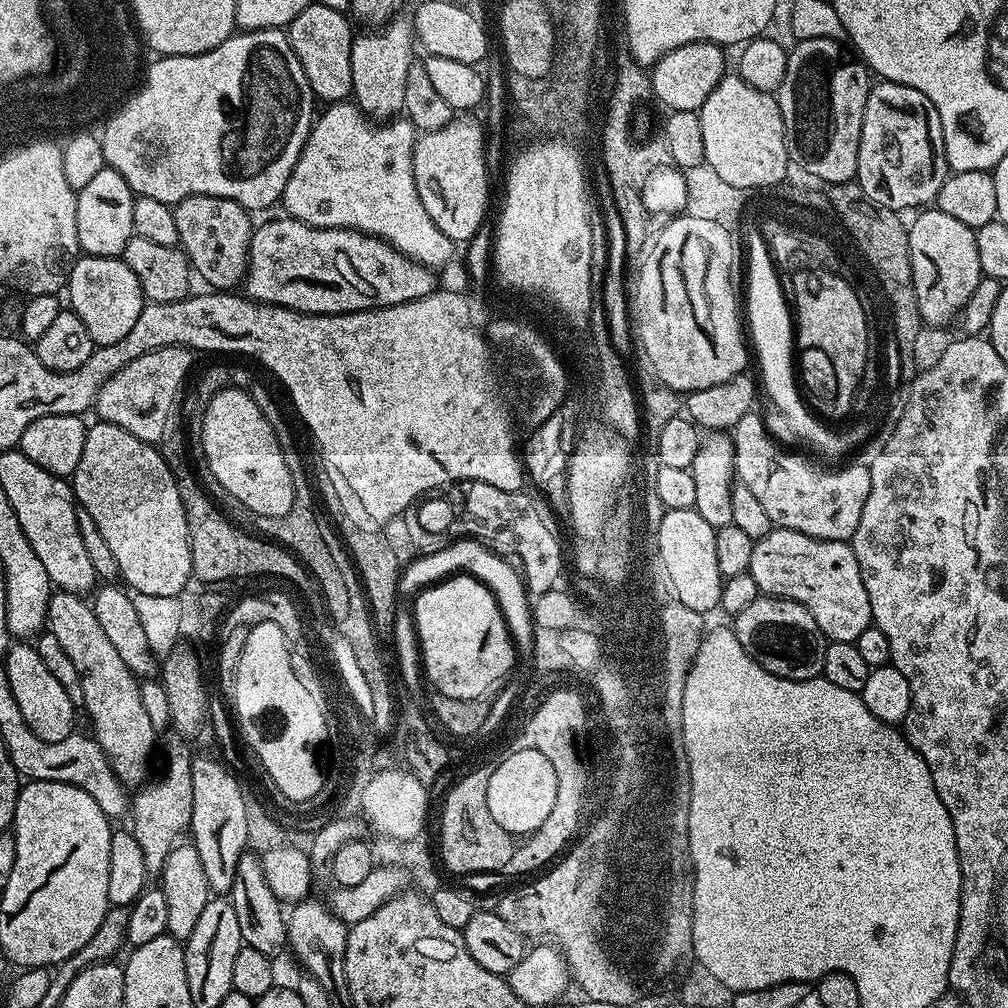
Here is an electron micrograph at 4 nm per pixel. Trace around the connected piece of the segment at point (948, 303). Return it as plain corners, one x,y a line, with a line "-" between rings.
935,206
917,211
915,216
916,221
907,225
914,294
918,298
921,321
940,328
963,313
964,304
970,294
974,294
974,286
978,286
980,281
982,273
976,233
966,226
966,222
950,218
950,214
941,212

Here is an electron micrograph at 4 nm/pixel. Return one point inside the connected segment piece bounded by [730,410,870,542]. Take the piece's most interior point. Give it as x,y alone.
826,503

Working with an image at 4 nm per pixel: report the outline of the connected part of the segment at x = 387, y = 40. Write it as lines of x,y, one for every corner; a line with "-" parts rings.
397,18
379,30
365,32
368,32
365,36
357,35
352,42
352,96
365,116
376,122
387,122
404,112
406,74
414,63
414,24
411,19

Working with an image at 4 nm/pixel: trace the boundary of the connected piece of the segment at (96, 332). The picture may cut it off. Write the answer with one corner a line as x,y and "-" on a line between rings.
81,255
67,269
66,293
71,311
82,318
82,326
90,330
93,345
99,346
118,342
118,338
126,338
130,334
134,322
138,322
138,314
142,314
145,306
144,291
134,278
134,270
126,266
123,258
114,256

